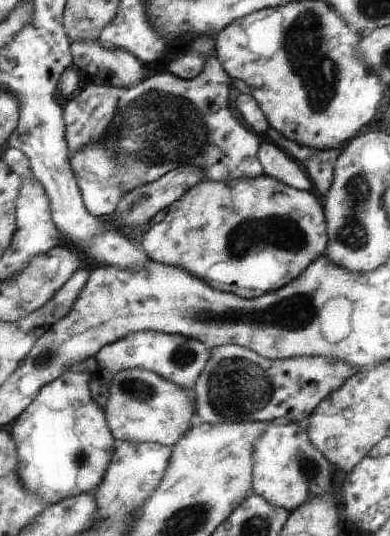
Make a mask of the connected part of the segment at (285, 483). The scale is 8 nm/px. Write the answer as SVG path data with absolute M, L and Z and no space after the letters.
M290 421L270 422L266 430L260 435L253 450L253 492L265 497L274 506L285 508L288 512L296 510L301 504L306 503L313 497L321 497L328 493L331 486L332 466L324 453L315 447L309 439L308 429L302 423Z

